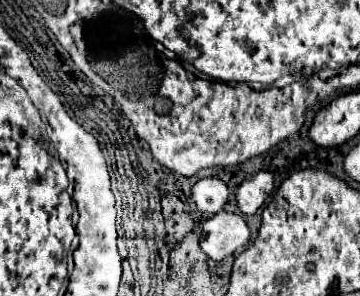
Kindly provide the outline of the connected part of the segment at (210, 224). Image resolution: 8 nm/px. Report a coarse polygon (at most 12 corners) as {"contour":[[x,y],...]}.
{"contour":[[220,211],[204,221],[200,247],[222,261],[246,249],[242,215]]}

